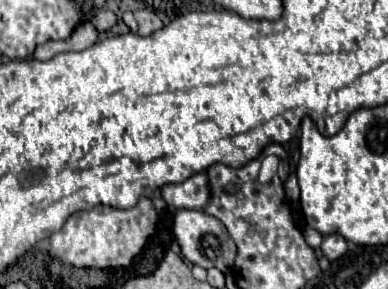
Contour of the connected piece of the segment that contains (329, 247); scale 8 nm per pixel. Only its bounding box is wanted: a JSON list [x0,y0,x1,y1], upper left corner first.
[320,235,348,261]

